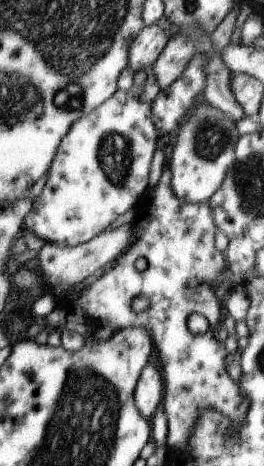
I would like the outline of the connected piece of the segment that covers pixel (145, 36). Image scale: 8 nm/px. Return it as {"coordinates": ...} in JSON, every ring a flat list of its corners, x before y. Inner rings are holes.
{"coordinates":[[157,23,145,25,145,28,137,34,131,43,127,68,131,68,135,74,145,70,147,66,152,66,168,42,169,32,167,30,157,26]]}

